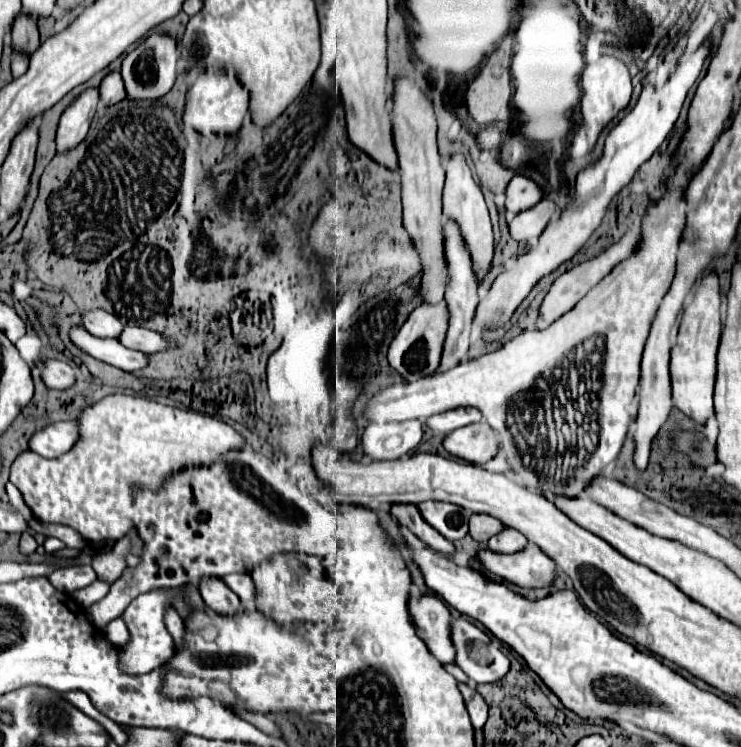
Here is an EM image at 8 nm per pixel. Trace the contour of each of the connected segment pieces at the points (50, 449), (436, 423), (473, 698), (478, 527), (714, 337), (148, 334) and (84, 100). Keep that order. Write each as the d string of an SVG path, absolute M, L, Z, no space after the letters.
M73 421L49 423L47 427L33 433L33 437L29 439L29 449L47 459L53 459L53 457L59 457L65 451L69 451L73 447L73 443L77 441L77 437L79 437L79 433L77 433L77 425Z
M459 407L459 409L451 409L451 411L445 411L445 413L439 413L439 415L429 417L427 419L427 425L435 433L449 435L455 429L465 427L465 425L471 425L471 423L477 423L481 419L483 419L483 415L481 415L479 409L475 409L475 407Z
M459 685L459 691L465 699L465 707L469 711L469 717L471 717L471 723L475 729L481 729L487 721L487 703L483 701L483 697L471 687L471 685Z
M471 515L469 519L469 535L479 543L487 543L493 535L503 531L503 527L505 525L491 515Z
M715 273L697 281L693 289L693 299L683 307L677 343L671 349L671 385L673 385L673 405L683 411L689 419L705 425L713 417L713 383L717 365L717 345L721 335L719 321L719 279Z
M125 327L119 341L129 349L137 349L147 355L153 355L153 353L159 353L159 351L165 351L171 347L169 337L163 337L151 329L143 329L143 327Z
M89 87L85 89L61 115L59 129L57 129L57 151L67 151L75 145L79 145L91 125L91 119L95 115L99 103L99 89Z

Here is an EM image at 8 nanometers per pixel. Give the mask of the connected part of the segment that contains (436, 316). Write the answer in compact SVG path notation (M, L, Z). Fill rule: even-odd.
M441 301L437 305L421 303L419 307L413 309L409 319L403 323L399 333L391 341L391 345L389 345L389 365L395 371L399 371L403 375L403 379L407 379L407 381L417 381L425 375L435 373L437 367L439 367L439 361L441 361L447 329L449 329L447 303L445 301Z

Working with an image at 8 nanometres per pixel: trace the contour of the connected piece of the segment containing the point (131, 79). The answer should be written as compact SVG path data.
M167 33L147 35L139 43L139 47L133 49L131 53L127 53L127 57L123 59L121 75L125 81L127 97L129 99L159 99L159 97L163 97L173 87L173 83L177 79L177 61L179 61L177 41L171 35L167 35Z

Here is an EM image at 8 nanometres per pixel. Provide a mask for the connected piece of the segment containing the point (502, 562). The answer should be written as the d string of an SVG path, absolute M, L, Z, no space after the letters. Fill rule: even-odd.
M527 547L513 555L499 555L485 549L479 553L479 559L485 569L523 589L553 587L557 577L557 565L539 547Z

